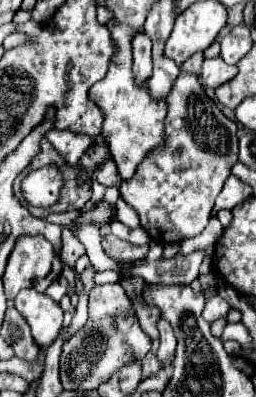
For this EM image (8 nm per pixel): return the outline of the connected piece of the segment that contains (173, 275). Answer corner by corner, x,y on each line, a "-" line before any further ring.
151,241
151,249
143,261
137,261
137,267
125,271
125,275
139,275
149,285
191,285
199,277
199,265
207,255
211,251
199,249
189,255
161,259
161,245

